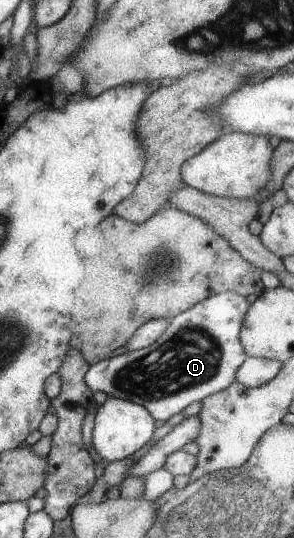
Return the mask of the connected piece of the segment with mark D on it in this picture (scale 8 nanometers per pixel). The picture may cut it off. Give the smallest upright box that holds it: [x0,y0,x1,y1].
[86,292,248,422]

